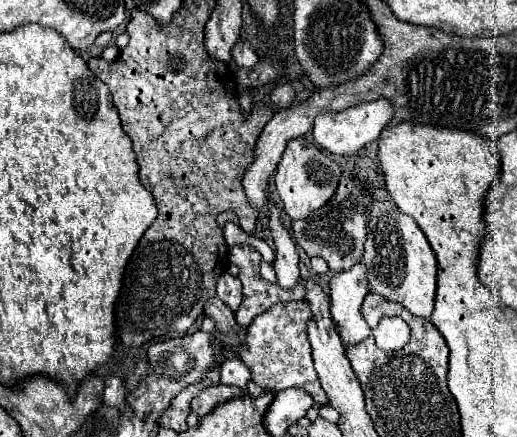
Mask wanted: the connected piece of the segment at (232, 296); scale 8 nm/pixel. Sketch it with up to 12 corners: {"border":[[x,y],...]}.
{"border":[[229,272],[217,280],[217,296],[237,312],[243,284]]}

